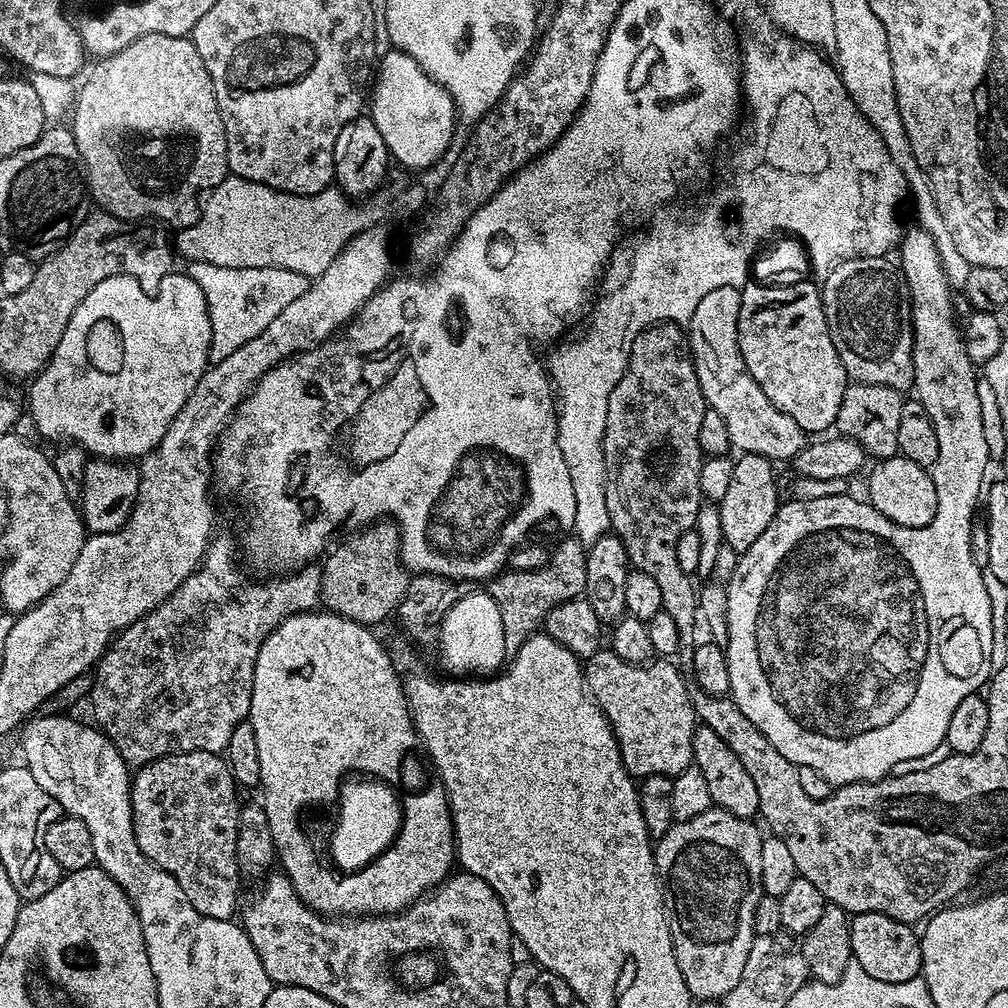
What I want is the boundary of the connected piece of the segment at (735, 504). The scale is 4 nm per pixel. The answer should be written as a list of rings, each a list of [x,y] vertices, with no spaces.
[[[741,455],[735,461],[730,474],[730,486],[726,496],[718,502],[722,518],[723,543],[742,553],[772,524],[782,497],[776,493],[776,476],[772,473],[773,461],[764,456]]]

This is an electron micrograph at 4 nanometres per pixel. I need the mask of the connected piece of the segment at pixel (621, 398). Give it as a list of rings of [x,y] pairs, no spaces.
[[[669,322],[666,324],[653,324],[645,332],[638,334],[638,338],[634,338],[634,342],[632,343],[626,370],[622,374],[618,386],[614,386],[614,394],[610,394],[610,406],[606,406],[606,430],[604,431],[604,461],[606,462],[606,470],[608,471],[606,506],[610,510],[612,532],[619,536],[628,551],[629,565],[635,571],[650,574],[650,578],[654,578],[654,582],[658,582],[658,586],[661,587],[664,612],[670,614],[670,618],[674,618],[674,623],[678,625],[678,630],[680,631],[680,643],[684,646],[691,645],[697,639],[695,636],[696,592],[698,596],[698,588],[692,585],[693,577],[690,573],[682,570],[682,566],[678,566],[678,538],[682,538],[682,534],[695,529],[696,519],[698,518],[702,503],[702,495],[699,488],[699,471],[702,470],[706,457],[700,450],[698,430],[702,430],[702,418],[707,411],[709,411],[709,406],[704,400],[702,386],[698,386],[698,374],[694,370],[692,354],[688,351],[688,338],[685,329],[679,323]]]

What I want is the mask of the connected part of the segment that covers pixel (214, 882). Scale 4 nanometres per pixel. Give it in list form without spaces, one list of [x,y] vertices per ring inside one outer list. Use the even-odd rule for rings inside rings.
[[[181,750],[175,754],[151,760],[149,764],[144,764],[141,768],[135,769],[131,781],[132,825],[134,826],[134,838],[138,842],[138,850],[142,850],[142,854],[146,854],[146,858],[150,858],[150,862],[154,862],[159,868],[166,870],[166,874],[170,874],[174,878],[174,882],[178,882],[178,886],[182,886],[182,894],[186,894],[190,906],[194,906],[194,910],[198,910],[198,914],[219,920],[232,920],[235,917],[235,912],[236,915],[238,912],[236,899],[240,896],[240,880],[242,881],[240,863],[236,860],[236,835],[238,834],[240,808],[238,803],[236,804],[238,785],[235,778],[232,777],[232,771],[228,768],[227,760],[224,759],[223,755],[212,750]]]

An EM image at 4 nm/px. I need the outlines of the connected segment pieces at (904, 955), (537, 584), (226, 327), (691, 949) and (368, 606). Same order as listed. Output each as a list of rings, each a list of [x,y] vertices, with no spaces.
[[[857,912],[849,926],[852,959],[873,978],[885,982],[907,982],[921,975],[922,950],[917,929],[886,914]]]
[[[575,538],[564,540],[548,557],[548,564],[538,570],[501,571],[500,575],[487,581],[486,590],[500,603],[502,630],[506,634],[506,653],[514,654],[528,637],[543,625],[545,618],[556,606],[567,600],[584,596],[586,590],[586,562],[588,553],[585,545]]]
[[[190,262],[187,267],[186,274],[198,284],[207,300],[211,322],[208,361],[211,365],[222,362],[246,342],[260,336],[291,302],[305,293],[310,283],[309,277],[284,267],[220,267],[206,262]]]
[[[710,807],[705,810],[702,814],[698,814],[698,818],[690,818],[690,822],[682,822],[681,824],[673,823],[672,829],[666,833],[666,835],[659,837],[655,841],[654,851],[656,854],[656,872],[660,876],[660,883],[664,889],[664,907],[668,914],[668,929],[670,930],[670,934],[672,935],[672,945],[676,948],[674,950],[674,958],[678,962],[678,970],[682,970],[682,978],[686,982],[686,990],[689,994],[691,994],[693,1001],[699,1002],[702,1000],[715,1000],[717,1002],[723,1001],[724,997],[730,994],[730,990],[734,989],[734,986],[738,985],[738,980],[742,978],[742,970],[745,969],[746,960],[750,955],[750,950],[752,943],[756,940],[756,927],[754,926],[754,914],[756,913],[756,907],[758,906],[758,902],[764,894],[764,888],[760,885],[762,882],[762,842],[764,841],[764,836],[762,832],[759,832],[758,829],[752,825],[753,821],[751,819],[735,816],[734,814],[725,810],[725,808],[718,807]]]
[[[373,522],[355,531],[345,544],[339,544],[323,561],[319,603],[327,611],[359,624],[377,626],[397,611],[403,600],[400,592],[407,592],[410,573],[400,559],[400,530],[392,522]]]

